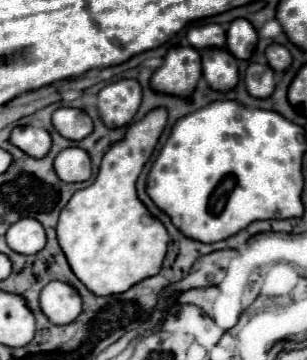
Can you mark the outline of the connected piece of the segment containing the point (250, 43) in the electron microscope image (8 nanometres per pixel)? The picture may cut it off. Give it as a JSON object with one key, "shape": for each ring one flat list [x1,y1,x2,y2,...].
{"shape":[[235,19,227,31,227,51,233,51,235,59,247,61,257,45,257,31,247,19]]}

